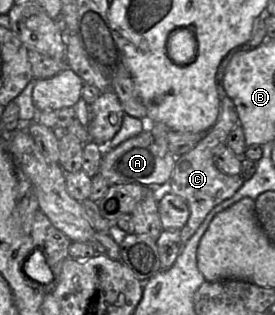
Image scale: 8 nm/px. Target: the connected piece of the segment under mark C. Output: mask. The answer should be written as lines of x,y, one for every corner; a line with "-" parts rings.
229,97
220,100
220,113
214,126
205,137
189,152
179,156
166,186
167,190
183,198
189,207
190,216
186,225
180,230
184,245
197,231
209,212
224,200
231,198
244,184
242,175
226,175
220,171
214,162
214,149
220,144
226,144
230,132
239,124
235,106

